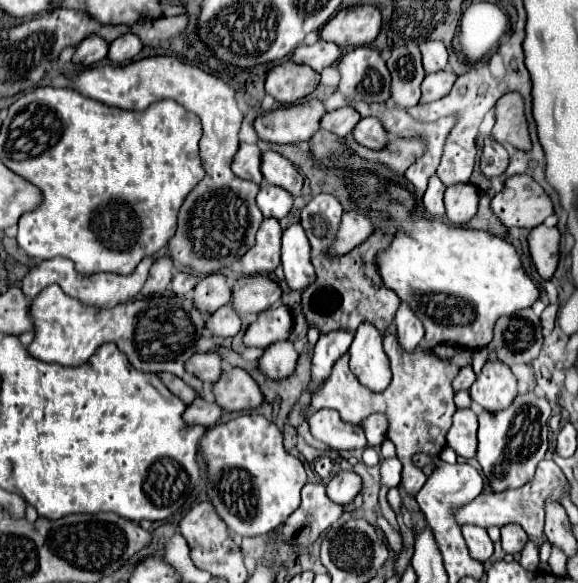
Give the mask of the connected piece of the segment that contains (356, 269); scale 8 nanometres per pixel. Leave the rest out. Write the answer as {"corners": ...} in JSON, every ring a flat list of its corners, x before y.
{"corners":[[377,231,347,255,341,257,317,255,313,259,317,281,307,291,303,291,303,301,301,301,303,315,309,327,317,327,321,335,337,329,357,331,357,327,365,321,375,325,381,333,385,333,391,327,401,301,393,291,387,291,383,287,375,267,375,255,385,245,387,245,385,235]]}

